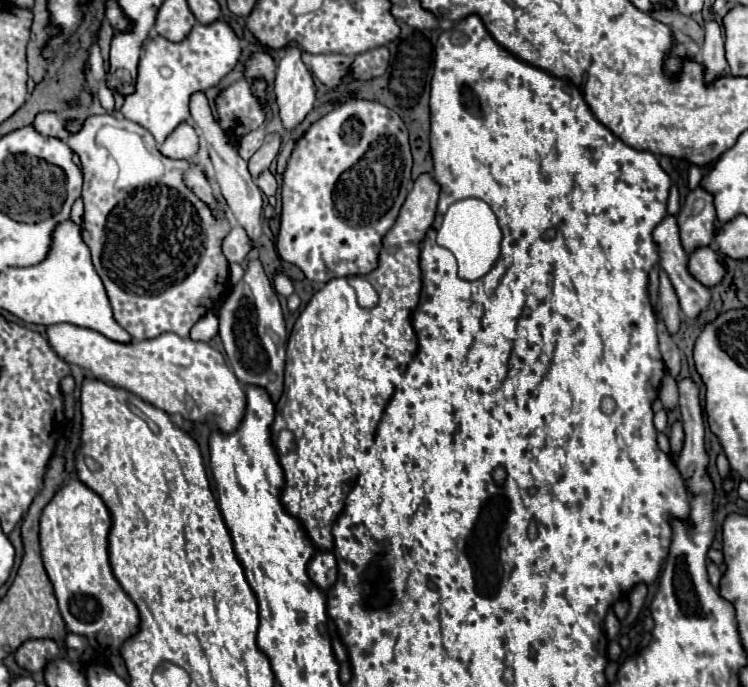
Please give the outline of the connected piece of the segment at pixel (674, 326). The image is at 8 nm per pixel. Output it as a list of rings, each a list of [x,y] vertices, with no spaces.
[[[660,269],[660,299],[658,299],[658,309],[662,313],[662,319],[668,327],[670,333],[676,333],[680,327],[680,305],[676,291],[668,279],[668,275]]]

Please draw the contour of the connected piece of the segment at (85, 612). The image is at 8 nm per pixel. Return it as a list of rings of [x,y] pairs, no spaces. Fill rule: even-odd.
[[[80,481],[62,485],[40,515],[42,561],[68,629],[88,637],[92,647],[106,645],[108,651],[116,653],[136,633],[138,609],[112,573],[108,557],[110,529],[112,517],[108,507]]]

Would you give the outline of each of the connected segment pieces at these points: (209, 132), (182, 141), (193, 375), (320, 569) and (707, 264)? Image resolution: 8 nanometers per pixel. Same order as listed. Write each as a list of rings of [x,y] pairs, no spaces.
[[[194,93],[192,95],[190,113],[192,113],[194,123],[200,127],[202,145],[206,147],[206,151],[210,155],[210,161],[212,161],[212,167],[214,167],[212,177],[214,177],[216,185],[220,187],[220,193],[226,199],[226,205],[228,205],[230,213],[246,229],[252,243],[256,243],[260,239],[260,235],[262,235],[262,225],[260,225],[260,219],[262,219],[262,191],[260,191],[260,187],[256,185],[254,177],[248,171],[248,161],[244,161],[238,155],[236,147],[230,143],[226,133],[218,127],[216,119],[212,117],[212,111],[210,111],[210,105],[208,105],[208,99],[206,99],[204,93]]]
[[[180,123],[170,133],[170,137],[158,147],[158,151],[170,159],[188,159],[188,157],[196,155],[198,153],[198,135],[196,135],[194,127],[188,123]]]
[[[70,323],[50,325],[46,329],[46,337],[52,349],[66,363],[80,365],[96,379],[128,389],[170,415],[180,413],[192,421],[206,421],[206,417],[212,417],[222,433],[234,431],[244,417],[246,393],[234,371],[226,365],[222,353],[208,343],[182,339],[174,333],[162,333],[146,341],[118,343],[106,339],[98,331]]]
[[[318,551],[308,563],[308,575],[322,591],[330,589],[336,583],[336,575],[338,575],[338,565],[334,555],[328,551]]]
[[[698,247],[688,255],[688,271],[706,287],[720,283],[726,273],[718,253],[710,247]]]

